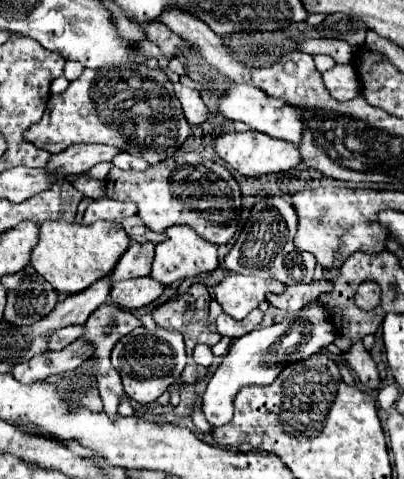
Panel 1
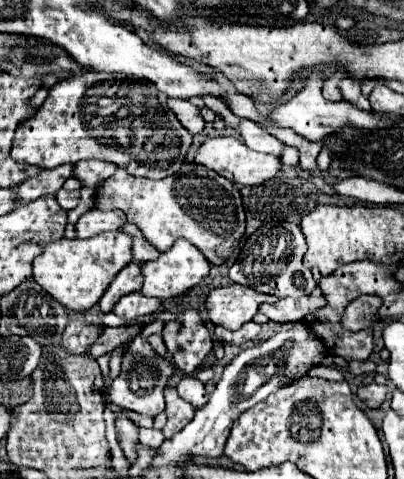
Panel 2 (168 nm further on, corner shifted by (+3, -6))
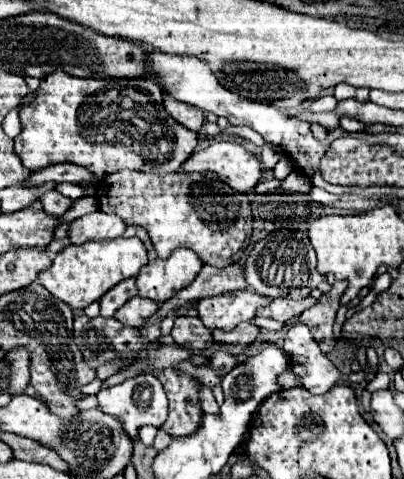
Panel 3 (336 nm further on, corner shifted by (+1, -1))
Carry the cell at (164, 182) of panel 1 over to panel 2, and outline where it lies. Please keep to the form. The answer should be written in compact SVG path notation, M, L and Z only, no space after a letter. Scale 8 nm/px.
M184 164L178 174L162 180L132 178L116 170L96 190L98 210L122 210L130 224L136 224L146 240L160 252L170 250L176 238L190 240L210 264L224 264L230 250L246 232L244 204L238 188L200 164Z

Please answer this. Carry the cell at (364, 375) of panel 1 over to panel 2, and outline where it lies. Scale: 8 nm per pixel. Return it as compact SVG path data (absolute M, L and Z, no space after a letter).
M370 384L370 386L360 386L358 388L358 398L368 406L368 408L380 408L380 404L386 398L388 388L386 386L378 386L378 384Z

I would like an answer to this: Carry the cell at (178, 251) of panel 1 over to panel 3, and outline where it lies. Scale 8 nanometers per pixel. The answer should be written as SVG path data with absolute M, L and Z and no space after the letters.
M186 247L176 249L168 259L154 259L144 265L136 277L140 297L166 301L180 289L188 287L202 269L200 257Z

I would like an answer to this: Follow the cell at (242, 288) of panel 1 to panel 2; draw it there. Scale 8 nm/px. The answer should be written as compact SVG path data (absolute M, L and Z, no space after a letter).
M230 284L224 288L216 288L206 298L208 320L214 326L224 326L228 330L238 330L242 324L250 322L258 312L262 302L276 302L274 296L258 294L246 286Z

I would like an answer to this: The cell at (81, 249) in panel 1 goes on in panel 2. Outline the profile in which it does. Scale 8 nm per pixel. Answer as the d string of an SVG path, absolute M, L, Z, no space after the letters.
M104 232L94 238L62 238L44 246L44 252L34 260L34 280L62 306L74 312L90 310L116 274L132 262L132 238L124 232Z

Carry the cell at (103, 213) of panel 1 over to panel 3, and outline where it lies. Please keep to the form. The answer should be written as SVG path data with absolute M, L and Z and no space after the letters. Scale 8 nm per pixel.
M94 211L90 215L84 215L76 221L70 223L70 231L68 237L72 239L72 243L86 243L90 239L114 239L120 237L126 229L126 223L112 215L112 213L104 213L104 211Z

